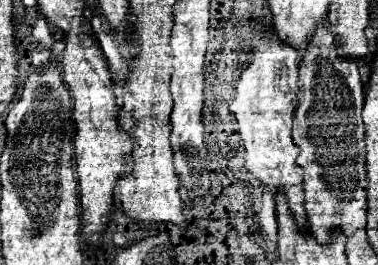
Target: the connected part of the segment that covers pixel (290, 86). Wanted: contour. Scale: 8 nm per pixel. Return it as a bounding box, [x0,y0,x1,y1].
[230,27,308,233]

